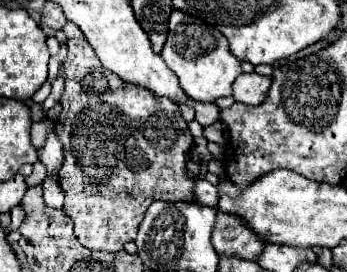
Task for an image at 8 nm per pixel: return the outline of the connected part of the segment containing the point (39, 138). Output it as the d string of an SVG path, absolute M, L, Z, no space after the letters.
M48 118L46 121L37 121L32 124L31 127L31 143L36 148L41 147L46 140L48 130L52 129L54 123Z

